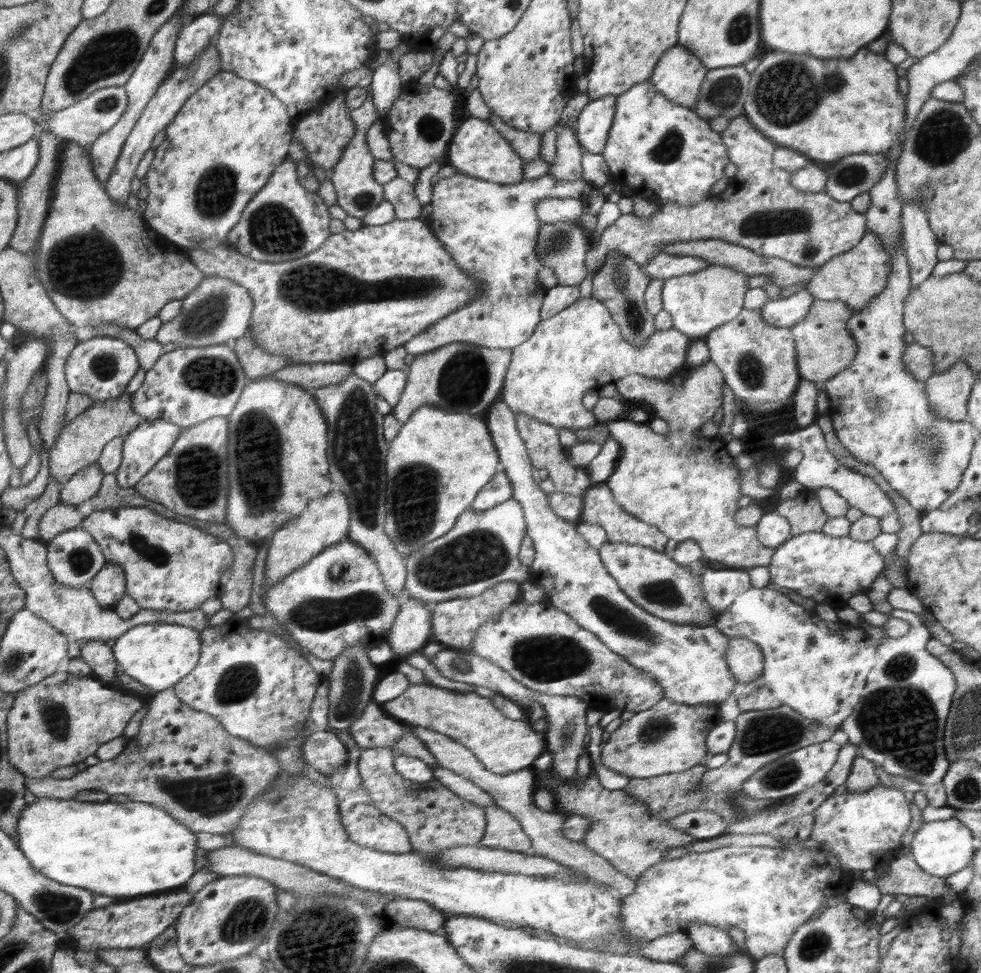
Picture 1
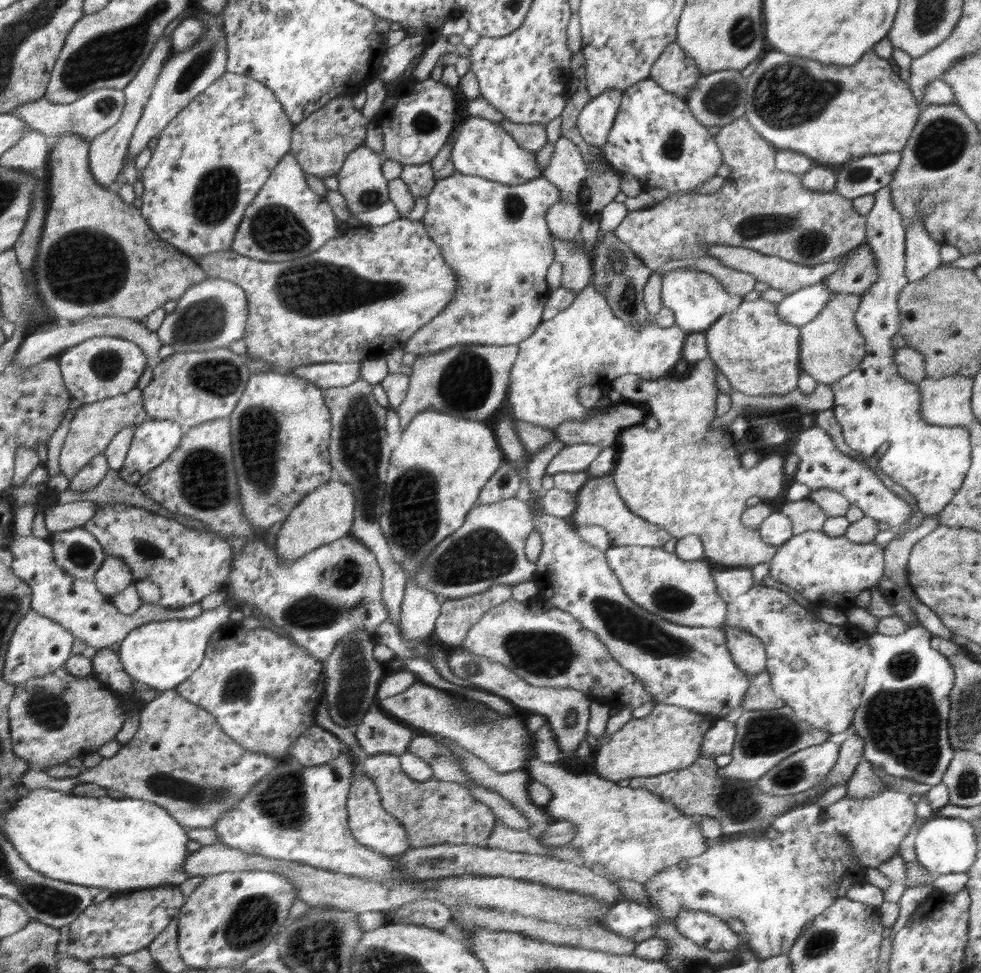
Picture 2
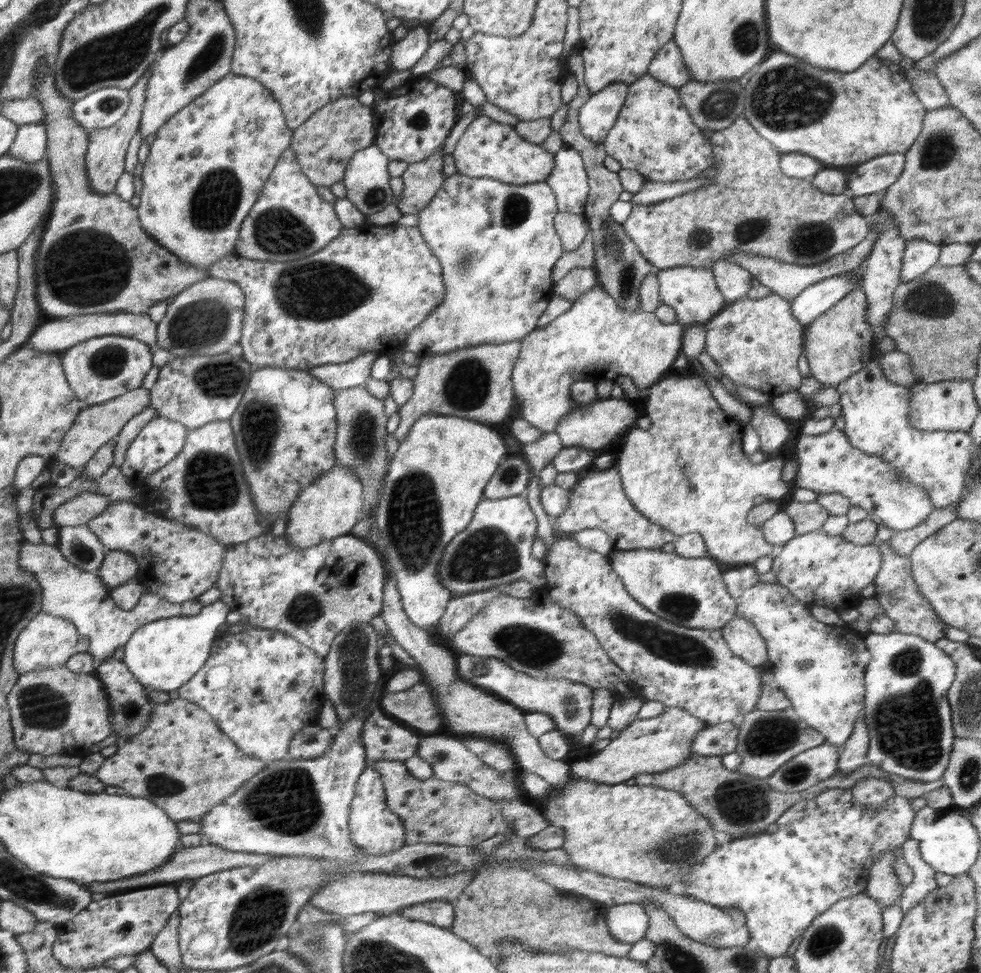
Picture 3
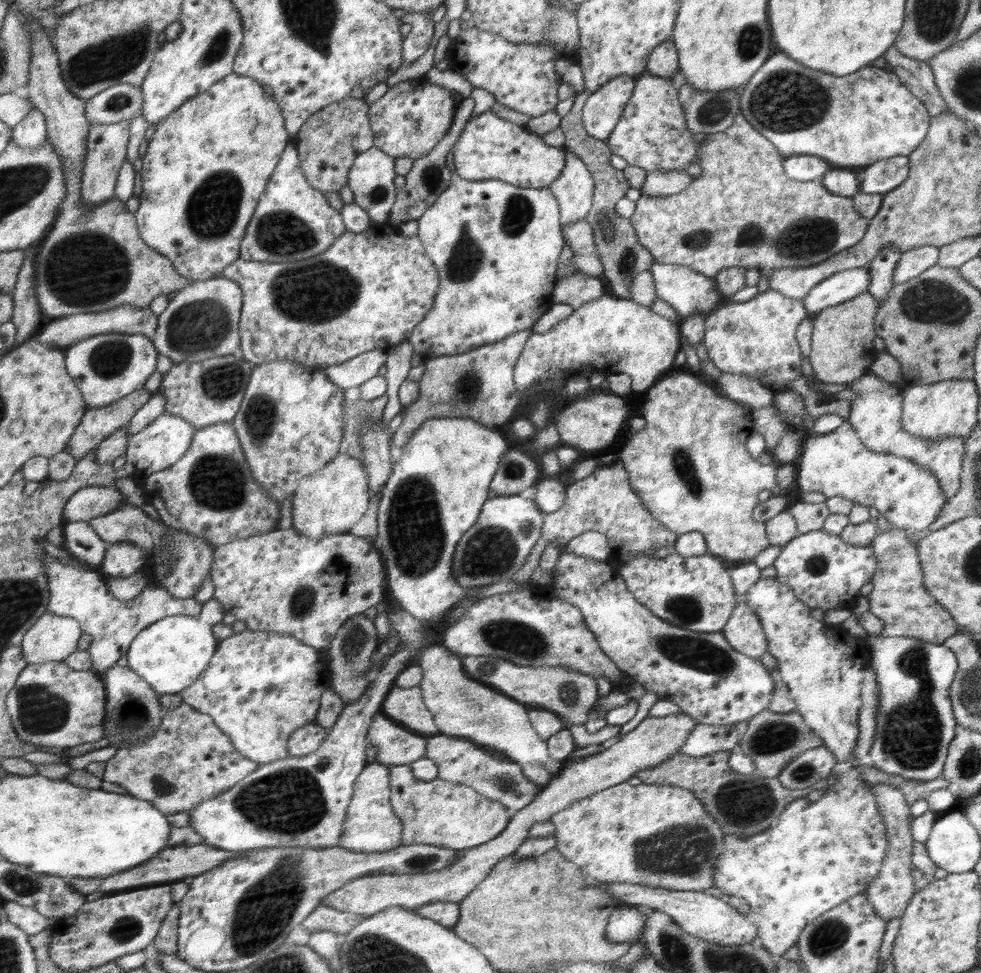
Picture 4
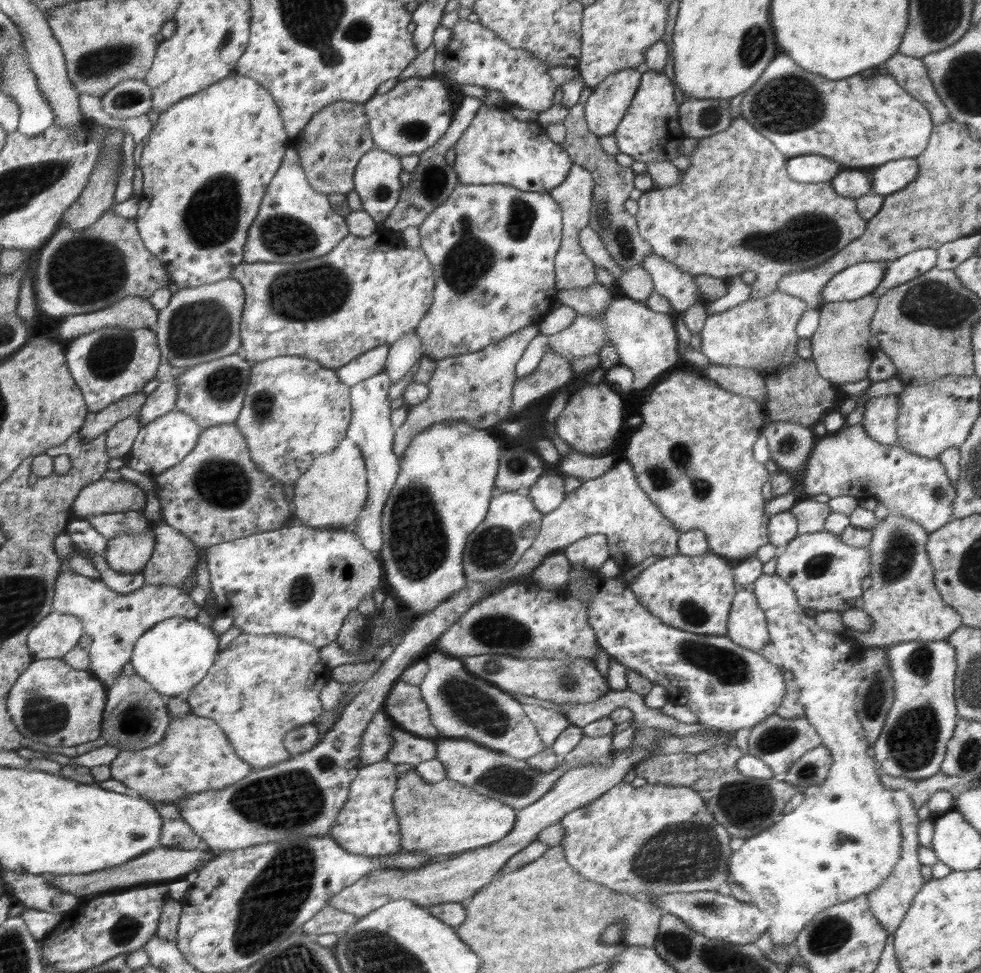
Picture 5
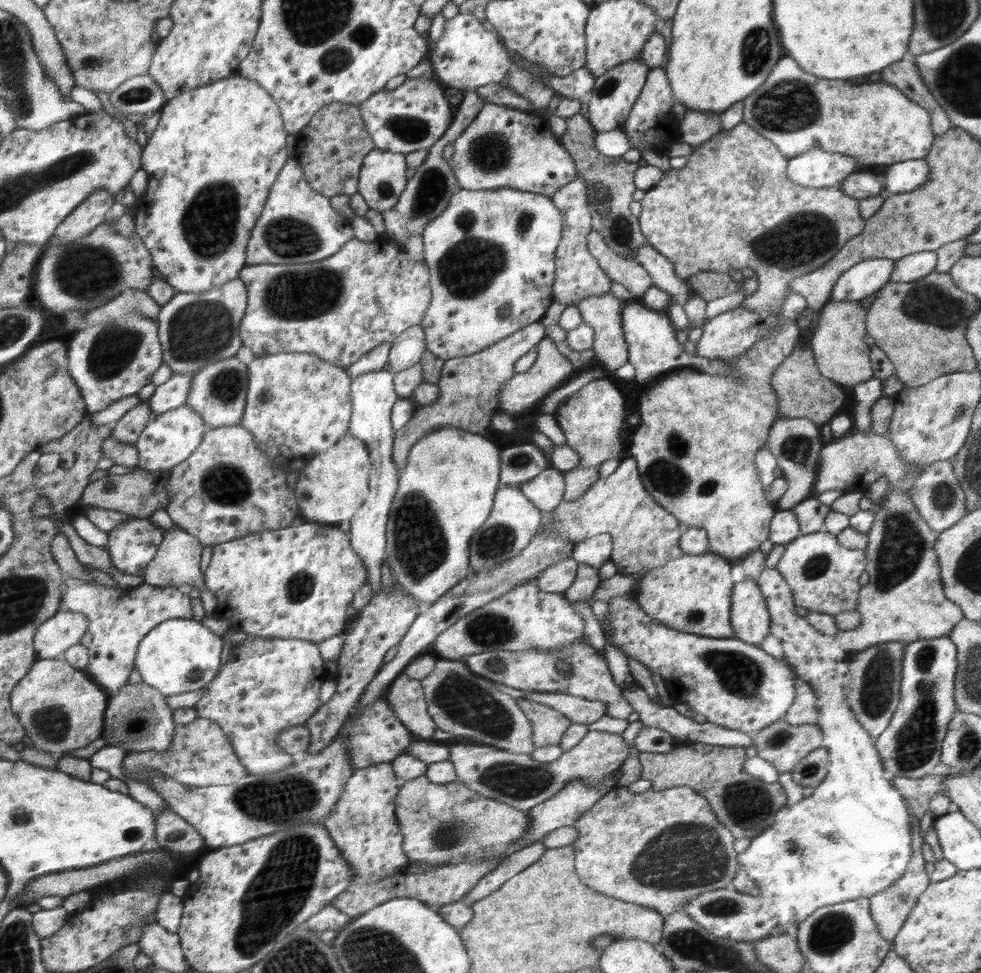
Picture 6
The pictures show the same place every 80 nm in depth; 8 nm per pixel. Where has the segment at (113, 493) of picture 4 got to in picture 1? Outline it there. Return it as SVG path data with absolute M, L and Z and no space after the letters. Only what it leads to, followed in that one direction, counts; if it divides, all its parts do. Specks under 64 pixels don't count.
M59 503L43 514L38 521L38 532L35 540L47 544L60 533L78 526L87 516L88 506L73 506Z

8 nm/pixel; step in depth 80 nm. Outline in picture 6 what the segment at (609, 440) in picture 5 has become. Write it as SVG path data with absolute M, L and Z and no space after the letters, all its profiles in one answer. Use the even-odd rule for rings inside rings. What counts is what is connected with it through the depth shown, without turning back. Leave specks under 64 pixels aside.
M783 318L775 328L771 328L769 336L763 336L747 353L740 355L738 359L728 363L728 375L708 375L698 371L687 369L670 374L666 379L656 382L652 389L646 391L643 397L639 397L642 401L642 424L638 424L638 429L633 435L631 445L628 447L627 455L634 458L637 462L639 477L641 478L643 487L652 499L659 503L664 510L674 515L682 527L702 528L707 532L709 540L709 552L722 555L727 560L731 558L740 558L746 556L753 550L759 548L764 540L769 538L769 522L777 513L773 502L768 502L765 497L765 490L762 489L760 482L760 473L755 463L755 454L760 448L765 446L768 438L768 431L772 428L774 421L780 419L777 410L777 396L775 390L771 387L771 378L776 368L790 355L796 345L797 339L801 335L801 330L796 320L786 320ZM600 379L582 386L580 390L563 400L554 412L554 417L565 436L565 444L579 456L579 465L565 472L564 502L574 502L591 488L598 477L602 462L625 454L626 445L620 442L620 430L626 421L622 384Z

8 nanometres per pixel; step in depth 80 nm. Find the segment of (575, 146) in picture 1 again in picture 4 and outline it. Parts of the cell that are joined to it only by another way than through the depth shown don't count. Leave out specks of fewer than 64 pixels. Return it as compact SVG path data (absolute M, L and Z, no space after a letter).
M565 150L564 168L548 187L559 204L561 226L572 226L587 217L593 201L594 179L574 153Z

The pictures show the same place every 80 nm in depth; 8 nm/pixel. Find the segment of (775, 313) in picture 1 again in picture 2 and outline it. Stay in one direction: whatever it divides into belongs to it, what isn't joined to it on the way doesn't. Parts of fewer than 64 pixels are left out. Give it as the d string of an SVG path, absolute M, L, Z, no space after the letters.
M820 282L786 296L776 308L777 314L788 324L801 326L810 322L832 298L837 296Z

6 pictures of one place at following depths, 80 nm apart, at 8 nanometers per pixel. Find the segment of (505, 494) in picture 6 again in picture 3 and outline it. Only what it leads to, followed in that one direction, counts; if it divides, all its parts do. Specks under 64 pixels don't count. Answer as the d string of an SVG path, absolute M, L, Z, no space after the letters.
M521 495L509 498L484 499L472 515L468 526L457 534L441 552L437 580L457 596L486 589L515 580L527 580L535 587L547 581L541 559L532 558L533 540L537 535L537 518Z

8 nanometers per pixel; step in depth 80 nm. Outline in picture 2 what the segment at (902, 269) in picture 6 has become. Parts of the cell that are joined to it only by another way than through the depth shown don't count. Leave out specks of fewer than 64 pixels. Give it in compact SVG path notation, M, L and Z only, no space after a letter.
M920 222L910 224L905 227L905 268L904 274L908 279L908 283L917 282L924 278L928 273L938 269L941 264L940 250L941 246L934 238L930 238L928 232L924 232L924 227L920 226Z

